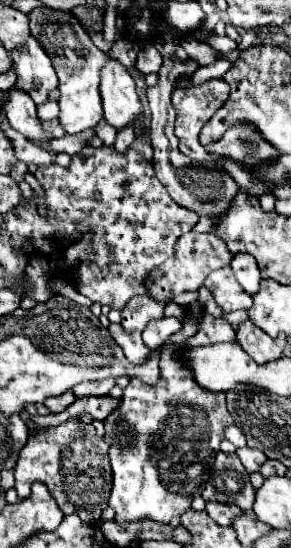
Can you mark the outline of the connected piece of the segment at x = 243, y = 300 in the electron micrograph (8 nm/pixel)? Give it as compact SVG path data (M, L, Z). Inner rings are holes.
M220 268L212 272L212 276L206 278L204 286L214 294L216 304L224 312L234 312L234 310L248 310L252 306L252 296L248 296L236 278L232 276L230 268Z

